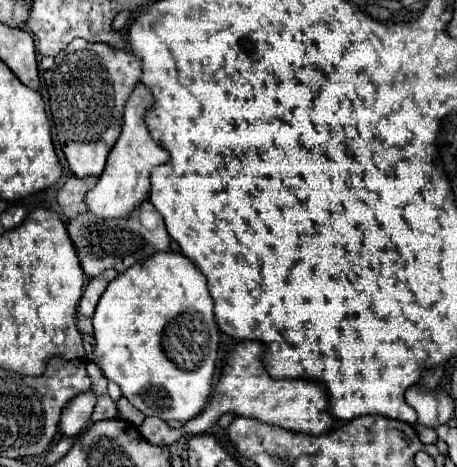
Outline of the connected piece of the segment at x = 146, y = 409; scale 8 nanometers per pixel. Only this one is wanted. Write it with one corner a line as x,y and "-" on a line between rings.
161,252
121,272
107,286
97,304
93,314
93,338
91,362
95,362
103,376
115,382
123,396
145,416
187,424
205,408
217,362
219,328
213,316
213,298
207,292
206,278
187,256

